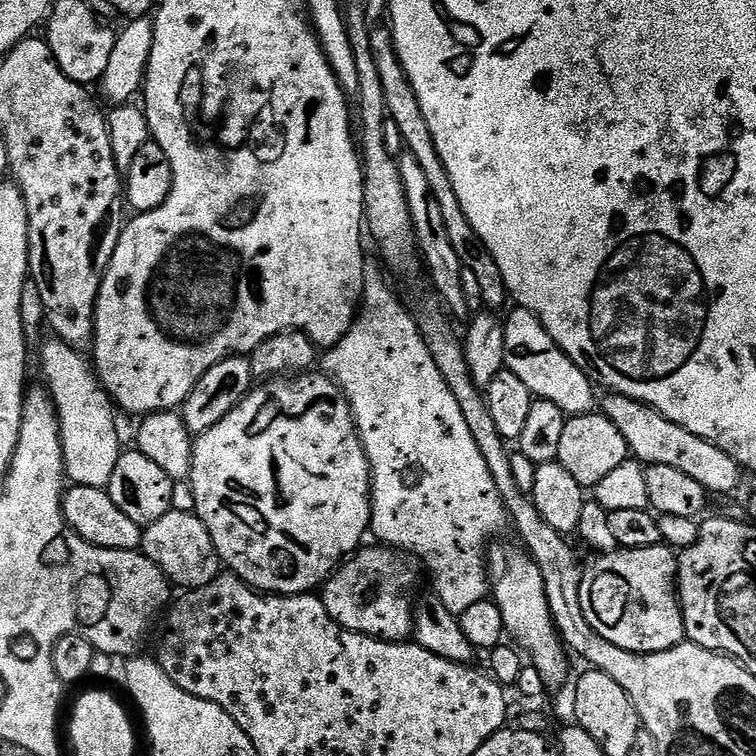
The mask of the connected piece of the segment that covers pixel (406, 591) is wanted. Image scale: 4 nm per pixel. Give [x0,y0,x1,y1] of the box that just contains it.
[322,546,418,642]

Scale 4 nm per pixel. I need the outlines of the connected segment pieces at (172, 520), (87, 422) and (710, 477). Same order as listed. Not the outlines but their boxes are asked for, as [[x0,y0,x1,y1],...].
[[142,510,222,590],[40,339,122,489],[603,394,742,494]]

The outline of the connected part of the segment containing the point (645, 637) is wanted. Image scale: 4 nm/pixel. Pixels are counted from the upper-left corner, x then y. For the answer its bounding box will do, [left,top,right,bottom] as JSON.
[580,543,685,652]

